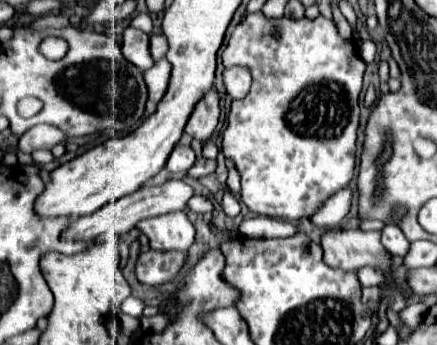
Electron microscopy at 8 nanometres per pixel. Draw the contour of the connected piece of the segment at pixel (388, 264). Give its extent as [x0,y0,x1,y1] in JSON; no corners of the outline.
[322,230,400,316]

